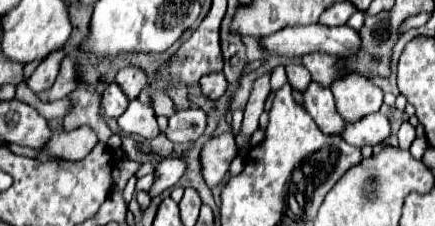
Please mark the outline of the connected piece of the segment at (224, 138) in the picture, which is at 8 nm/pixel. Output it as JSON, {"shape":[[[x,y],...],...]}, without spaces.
{"shape":[[[232,131],[222,133],[218,137],[212,137],[202,147],[202,153],[200,153],[202,177],[210,189],[216,187],[226,177],[234,157],[236,157],[236,143],[234,143]]]}

